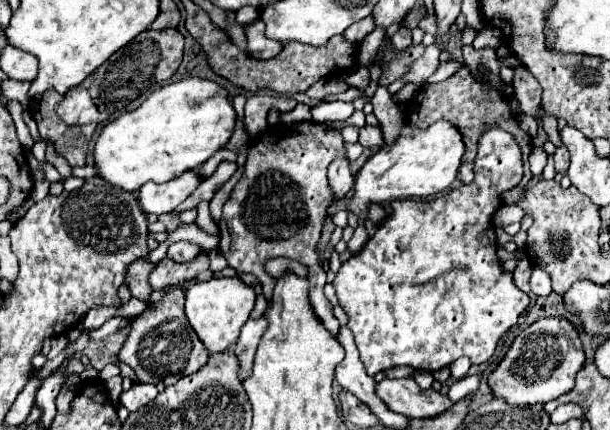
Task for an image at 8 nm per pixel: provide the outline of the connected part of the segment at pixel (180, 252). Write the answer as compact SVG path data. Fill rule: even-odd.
M175 242L175 244L171 244L167 256L177 262L181 262L181 260L187 262L187 260L193 260L197 254L201 254L201 250L203 248L199 248L197 244L191 244L191 242Z

